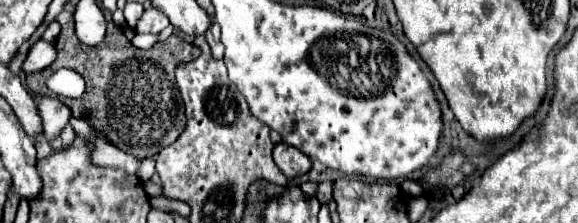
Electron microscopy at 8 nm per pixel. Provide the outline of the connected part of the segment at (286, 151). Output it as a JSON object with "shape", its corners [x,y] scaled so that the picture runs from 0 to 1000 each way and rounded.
{"shape":[[[481,637],[474,655],[474,726],[491,771],[495,798],[512,798],[512,789],[533,780],[533,762],[540,753],[536,709],[526,682],[519,682],[509,655],[491,646],[491,637]]]}

